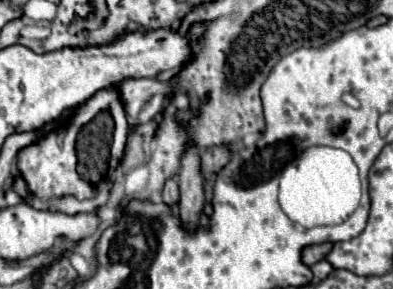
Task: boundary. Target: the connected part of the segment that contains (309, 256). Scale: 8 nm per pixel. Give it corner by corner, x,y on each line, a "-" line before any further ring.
318,243
318,245
308,245
302,249
302,263
304,265
314,265
326,257
326,253
332,249
332,243

